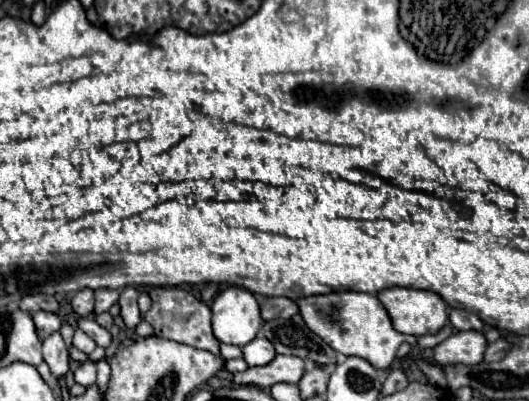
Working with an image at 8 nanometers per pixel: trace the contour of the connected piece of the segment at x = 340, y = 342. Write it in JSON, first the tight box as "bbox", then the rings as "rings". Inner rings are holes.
{"bbox":[297,291,417,369],"rings":[[[343,291],[343,293],[329,293],[329,295],[311,295],[297,301],[299,311],[307,327],[323,337],[335,351],[343,355],[355,355],[371,361],[377,369],[389,369],[395,361],[397,349],[403,341],[409,341],[411,345],[417,343],[417,337],[403,335],[393,329],[391,319],[383,303],[369,293],[357,293],[357,291]]]}

